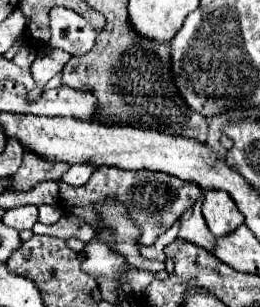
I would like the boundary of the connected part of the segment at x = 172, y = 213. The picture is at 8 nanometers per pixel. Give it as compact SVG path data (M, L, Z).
M95 169L91 175L91 183L85 183L81 187L71 187L67 183L61 183L61 199L63 199L63 211L75 213L77 217L85 219L93 229L99 225L99 215L95 213L93 205L95 201L103 197L119 197L127 209L131 209L131 217L135 217L135 223L143 229L141 243L153 245L155 239L165 233L199 197L201 189L195 183L179 181L177 177L169 177L165 173L151 173L151 171L125 171L125 169Z

